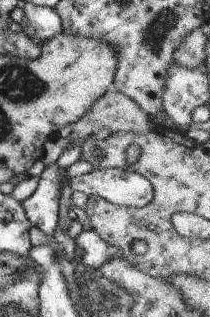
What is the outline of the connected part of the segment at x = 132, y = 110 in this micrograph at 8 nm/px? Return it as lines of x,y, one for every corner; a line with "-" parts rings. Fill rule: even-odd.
106,91
102,94
100,99
97,99
93,106
85,113
84,117
81,117
76,123
74,123
72,128
72,136
75,140
71,141
67,147
73,147
78,143
76,138
84,135
85,137
90,136
95,131
100,128
110,128
112,132
117,131
131,131
134,133
144,133
148,129
154,127
152,124
152,119
138,107
132,100
129,100
124,94
113,91

